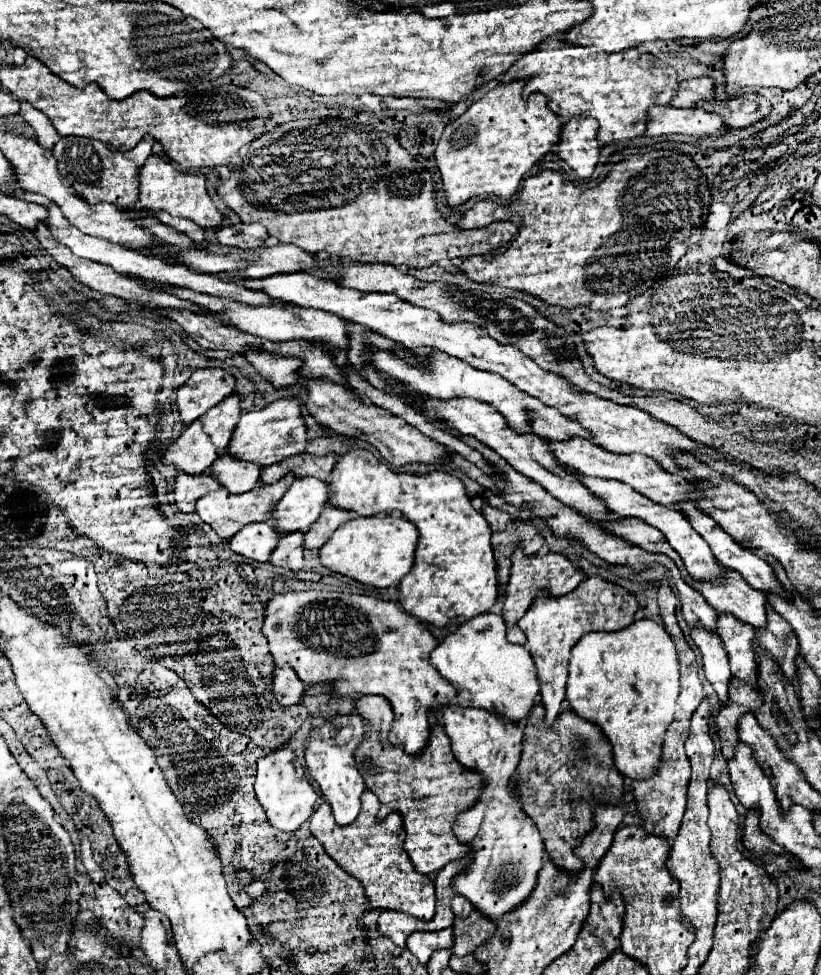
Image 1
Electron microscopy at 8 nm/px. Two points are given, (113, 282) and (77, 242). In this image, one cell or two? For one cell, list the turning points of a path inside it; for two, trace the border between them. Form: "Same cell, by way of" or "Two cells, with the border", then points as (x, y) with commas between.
Two cells, with the border (52, 233), (52, 236), (59, 243), (66, 245), (77, 257), (87, 258), (91, 261), (108, 265), (117, 273), (129, 274), (141, 279)

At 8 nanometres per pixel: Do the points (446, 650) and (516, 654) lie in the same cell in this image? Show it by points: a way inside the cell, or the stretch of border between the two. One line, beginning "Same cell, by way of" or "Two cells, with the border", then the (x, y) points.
Same cell, by way of (488, 649), (511, 653)

